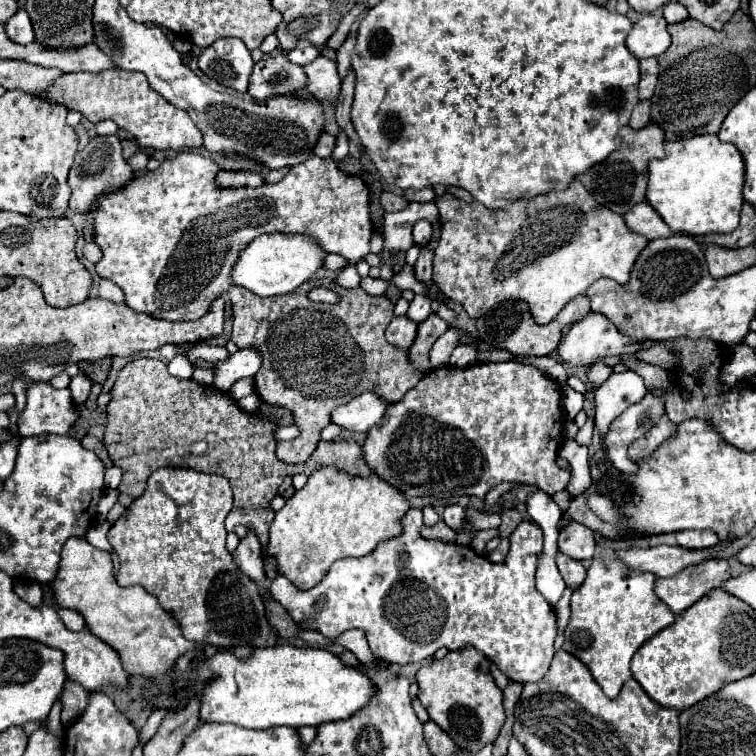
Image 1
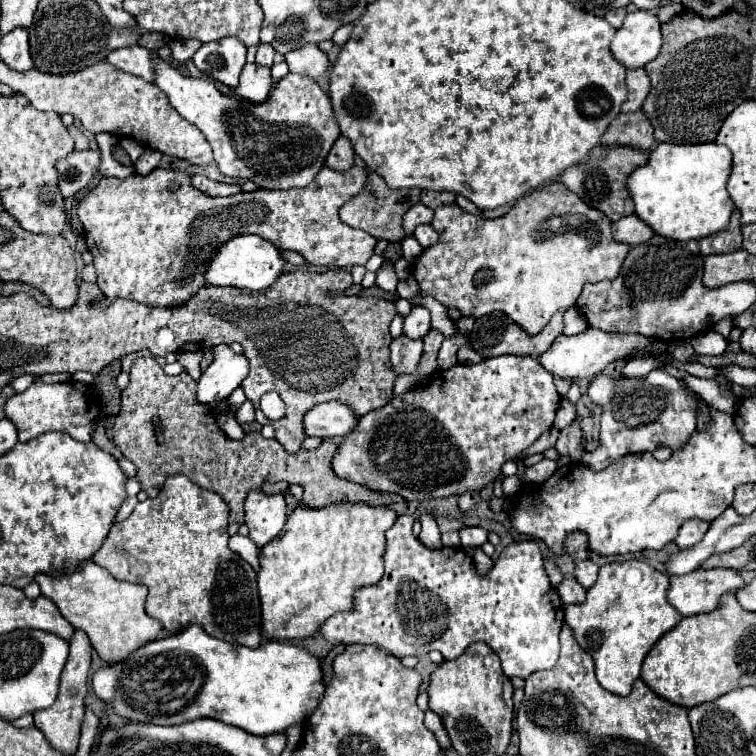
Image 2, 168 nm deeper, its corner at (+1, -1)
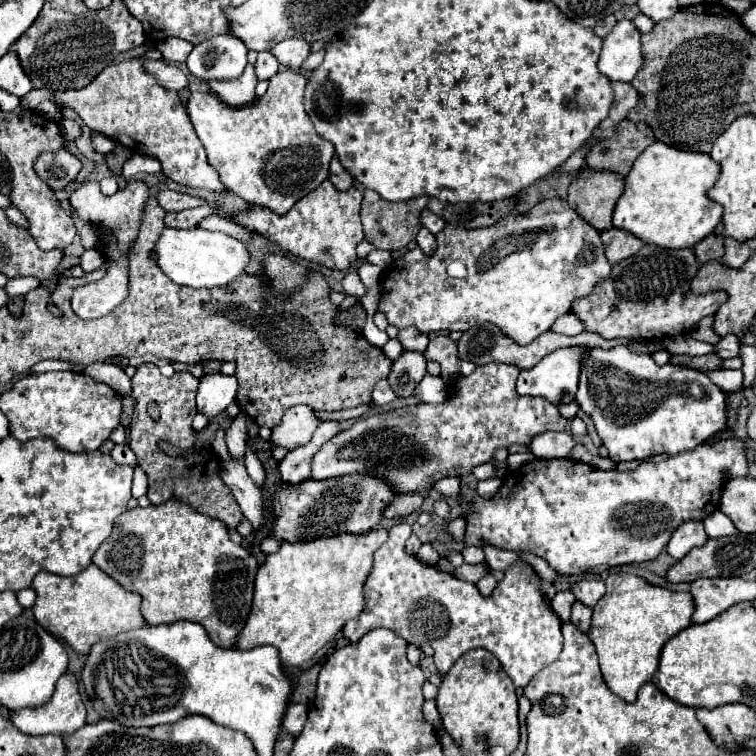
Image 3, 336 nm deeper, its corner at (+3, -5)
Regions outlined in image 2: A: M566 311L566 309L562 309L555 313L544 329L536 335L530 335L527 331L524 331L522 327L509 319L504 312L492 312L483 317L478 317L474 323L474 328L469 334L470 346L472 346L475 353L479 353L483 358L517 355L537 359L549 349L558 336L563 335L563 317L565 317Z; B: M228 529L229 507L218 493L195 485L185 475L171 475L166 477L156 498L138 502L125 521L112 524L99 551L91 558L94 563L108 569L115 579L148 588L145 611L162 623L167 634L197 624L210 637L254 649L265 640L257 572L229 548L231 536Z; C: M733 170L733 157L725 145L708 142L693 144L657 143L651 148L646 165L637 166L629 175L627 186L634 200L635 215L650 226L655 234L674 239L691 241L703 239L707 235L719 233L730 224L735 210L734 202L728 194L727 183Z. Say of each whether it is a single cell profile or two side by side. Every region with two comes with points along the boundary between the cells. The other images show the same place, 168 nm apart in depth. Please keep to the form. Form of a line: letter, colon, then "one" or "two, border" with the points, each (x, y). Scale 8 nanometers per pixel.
A: one
B: one
C: one

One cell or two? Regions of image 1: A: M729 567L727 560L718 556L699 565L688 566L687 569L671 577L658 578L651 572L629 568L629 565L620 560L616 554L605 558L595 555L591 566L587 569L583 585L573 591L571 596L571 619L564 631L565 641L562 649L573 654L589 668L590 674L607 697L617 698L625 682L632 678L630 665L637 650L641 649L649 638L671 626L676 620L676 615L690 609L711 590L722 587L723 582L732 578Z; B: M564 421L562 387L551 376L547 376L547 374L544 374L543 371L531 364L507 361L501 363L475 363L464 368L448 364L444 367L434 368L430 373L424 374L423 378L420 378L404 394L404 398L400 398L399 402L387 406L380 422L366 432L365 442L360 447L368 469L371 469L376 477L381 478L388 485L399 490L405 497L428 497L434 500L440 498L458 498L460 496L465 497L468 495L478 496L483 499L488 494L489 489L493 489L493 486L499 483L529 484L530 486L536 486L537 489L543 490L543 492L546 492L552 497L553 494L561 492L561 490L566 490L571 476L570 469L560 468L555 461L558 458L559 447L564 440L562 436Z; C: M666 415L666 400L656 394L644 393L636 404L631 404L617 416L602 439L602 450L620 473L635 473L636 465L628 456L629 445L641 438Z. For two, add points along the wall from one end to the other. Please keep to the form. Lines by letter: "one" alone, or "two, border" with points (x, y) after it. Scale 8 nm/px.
A: two, border (658, 578), (654, 582), (654, 593), (676, 614)
B: one
C: one

